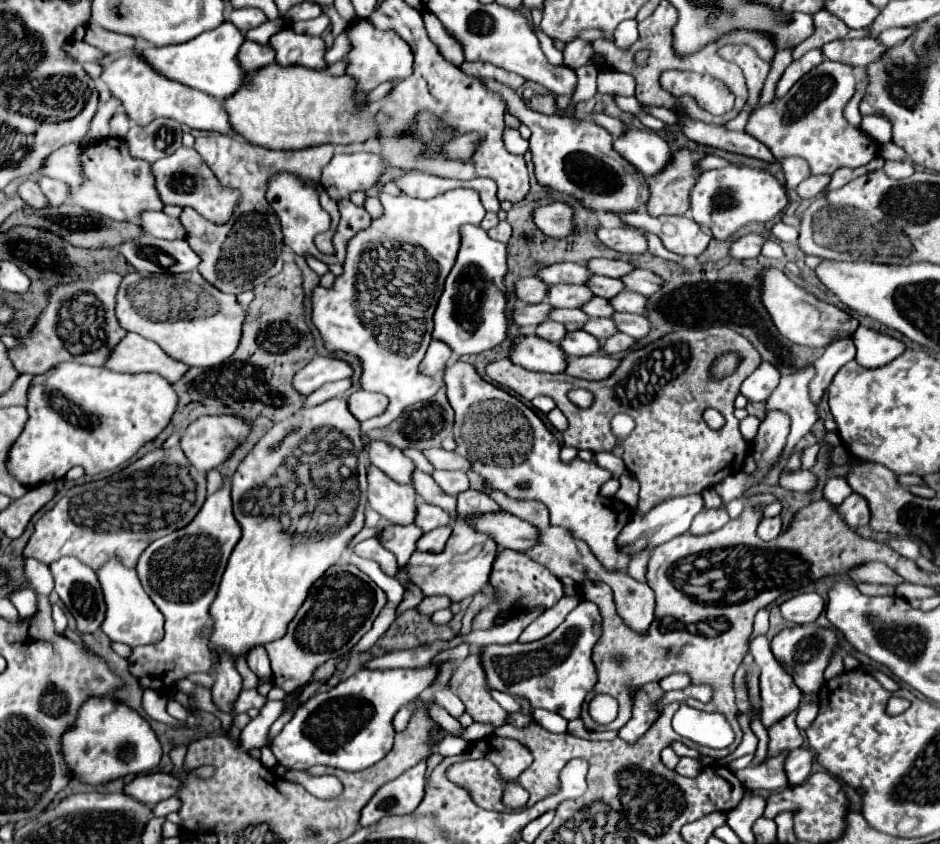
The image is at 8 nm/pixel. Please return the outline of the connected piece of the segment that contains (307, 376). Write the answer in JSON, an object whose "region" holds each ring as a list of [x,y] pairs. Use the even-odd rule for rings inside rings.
{"region":[[[316,356],[310,364],[306,364],[296,374],[294,386],[296,386],[296,390],[300,390],[300,394],[308,396],[308,394],[316,392],[320,386],[324,386],[326,382],[342,380],[348,376],[352,376],[352,366],[348,362],[330,358],[330,356]]]}

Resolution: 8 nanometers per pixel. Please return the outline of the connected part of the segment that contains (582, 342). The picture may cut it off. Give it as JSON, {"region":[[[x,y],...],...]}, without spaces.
{"region":[[[578,330],[578,332],[572,332],[568,334],[568,338],[564,338],[564,342],[560,342],[560,348],[568,354],[568,356],[590,356],[590,354],[600,354],[602,352],[602,342],[584,332],[584,330]]]}

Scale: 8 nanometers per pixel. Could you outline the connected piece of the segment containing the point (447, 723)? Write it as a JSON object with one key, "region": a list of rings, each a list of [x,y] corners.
{"region":[[[430,704],[428,708],[430,708],[430,714],[438,720],[438,724],[440,724],[444,730],[450,732],[450,736],[459,737],[461,735],[464,726],[462,726],[456,718],[452,718],[442,706],[434,706],[434,704]]]}

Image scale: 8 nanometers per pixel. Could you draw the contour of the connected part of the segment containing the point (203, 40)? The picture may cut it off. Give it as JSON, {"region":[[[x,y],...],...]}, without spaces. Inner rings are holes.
{"region":[[[224,22],[218,28],[208,30],[188,42],[174,44],[174,46],[162,46],[162,48],[152,46],[152,48],[140,50],[140,54],[144,54],[146,62],[150,62],[150,66],[160,70],[160,74],[164,74],[166,78],[184,82],[186,86],[202,90],[218,98],[220,102],[224,102],[226,98],[234,96],[246,84],[246,72],[242,70],[236,58],[242,42],[244,42],[242,32],[232,22]]]}

